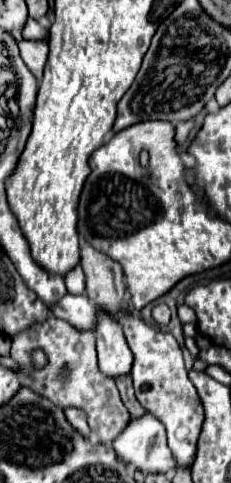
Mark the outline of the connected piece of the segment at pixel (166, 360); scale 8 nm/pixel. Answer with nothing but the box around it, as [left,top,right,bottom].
[118,310,204,466]

